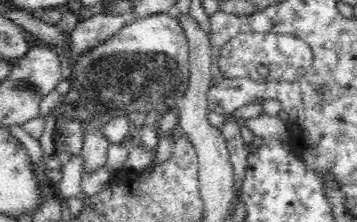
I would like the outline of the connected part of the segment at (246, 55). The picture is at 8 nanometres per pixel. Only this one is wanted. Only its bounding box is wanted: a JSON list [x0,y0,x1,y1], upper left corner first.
[218,32,313,81]

